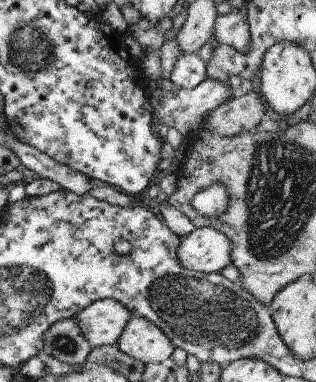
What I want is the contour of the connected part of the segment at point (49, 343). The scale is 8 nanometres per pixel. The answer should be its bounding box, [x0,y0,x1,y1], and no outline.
[43,319,92,364]

